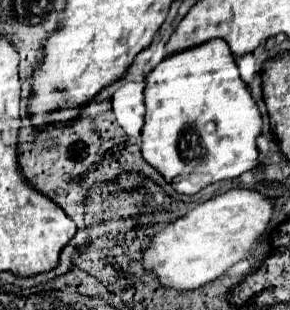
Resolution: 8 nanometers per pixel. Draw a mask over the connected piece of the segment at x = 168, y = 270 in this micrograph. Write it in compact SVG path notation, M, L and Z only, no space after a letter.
M230 189L220 193L158 231L144 253L144 267L154 271L166 287L178 291L202 287L258 249L272 215L274 201L260 191Z

